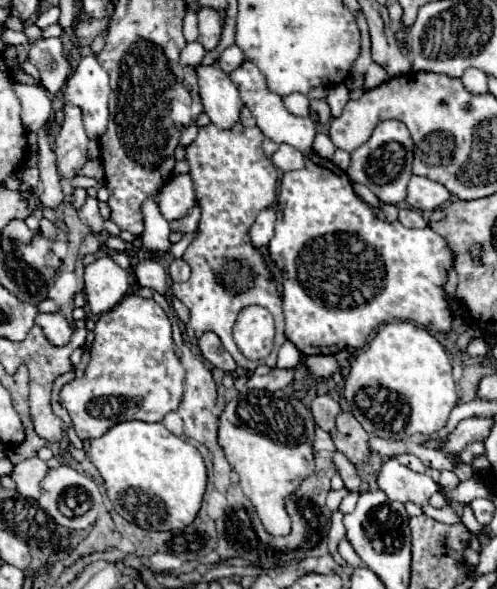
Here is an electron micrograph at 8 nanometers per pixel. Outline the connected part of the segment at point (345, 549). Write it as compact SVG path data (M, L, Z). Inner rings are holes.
M342 539L342 541L338 543L338 553L340 553L340 557L342 557L346 563L350 563L350 565L358 567L360 557L356 555L356 551L354 551L354 549L352 549L352 545L348 543L348 539Z

